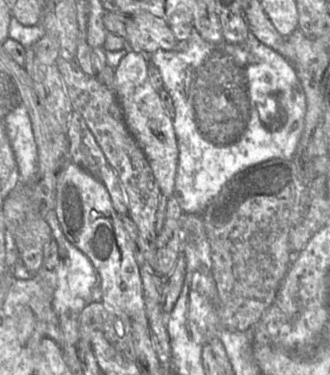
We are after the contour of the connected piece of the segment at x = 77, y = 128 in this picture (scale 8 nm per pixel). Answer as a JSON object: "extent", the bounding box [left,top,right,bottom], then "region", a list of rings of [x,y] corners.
{"extent":[67,109,140,240],"region":[[[75,109],[68,122],[67,137],[70,143],[71,162],[105,185],[125,230],[133,240],[137,240],[140,232],[128,216],[128,206],[119,177],[109,164],[84,117]]]}

